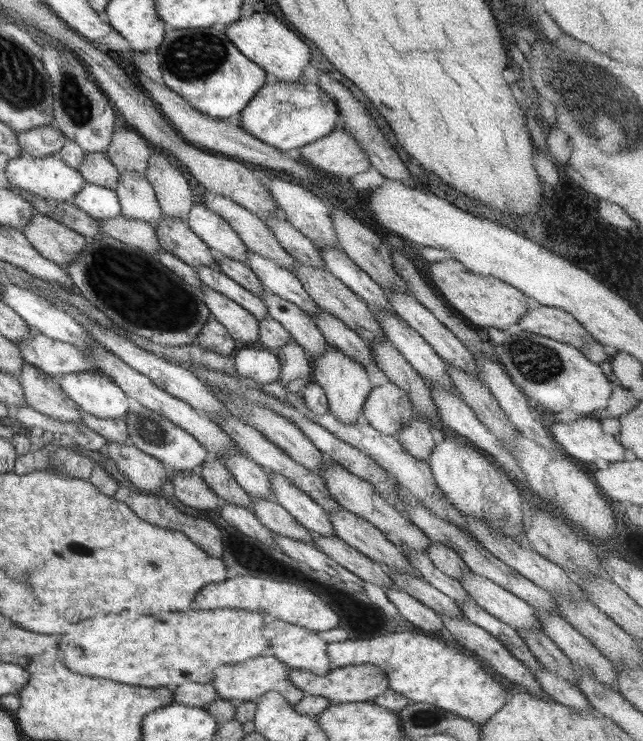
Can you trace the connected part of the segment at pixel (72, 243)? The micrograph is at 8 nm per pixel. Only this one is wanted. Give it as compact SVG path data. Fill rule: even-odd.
M38 213L21 232L41 256L59 266L73 262L85 250L88 241L82 234Z

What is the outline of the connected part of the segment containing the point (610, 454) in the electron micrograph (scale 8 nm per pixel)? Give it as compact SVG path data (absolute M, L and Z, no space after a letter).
M566 418L568 422L555 422L549 429L551 436L562 445L565 452L577 462L594 462L601 459L607 463L624 461L624 448L616 438L604 432L597 418Z

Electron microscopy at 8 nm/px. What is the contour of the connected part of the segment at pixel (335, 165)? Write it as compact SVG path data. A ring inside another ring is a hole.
M344 128L334 129L320 140L301 146L300 158L340 183L348 183L352 176L366 172L371 166L368 153Z

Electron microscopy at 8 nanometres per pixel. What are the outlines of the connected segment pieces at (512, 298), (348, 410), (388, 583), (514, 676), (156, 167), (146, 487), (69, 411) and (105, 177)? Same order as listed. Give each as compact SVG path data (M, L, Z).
M455 259L434 262L428 268L428 278L434 282L434 286L442 297L448 300L448 304L456 312L460 312L466 320L485 330L488 327L497 327L506 330L508 327L519 324L524 314L532 306L538 306L530 297L514 286L498 280L496 277L482 277L468 271Z
M326 343L326 351L312 360L311 366L311 376L314 376L316 383L324 388L329 410L342 423L356 423L360 410L364 408L364 401L372 390L366 369L360 363L354 361L352 357L348 357L346 353L342 353L340 349L328 343Z
M318 535L314 537L315 546L340 566L346 568L360 577L362 580L377 584L381 588L395 587L394 580L386 574L382 564L372 561L364 556L352 546L348 546L341 538L336 535Z
M442 613L438 614L446 627L454 637L454 640L458 640L461 646L474 652L476 657L485 666L490 665L490 668L498 673L498 676L504 677L514 684L522 684L522 687L526 688L526 692L529 694L534 694L537 698L547 698L541 688L541 684L538 683L532 674L532 672L515 656L510 653L510 650L506 648L497 638L492 637L490 633L482 627L474 624L468 618L458 615L456 617L448 617Z
M159 148L150 155L145 178L152 184L164 218L185 219L192 209L192 186L188 184L184 174L172 164L168 153Z
M108 441L99 452L114 460L120 473L144 493L159 494L166 480L170 481L170 473L162 462L130 443Z
M24 363L19 382L26 402L38 412L60 421L82 421L82 411L46 371Z
M106 151L86 153L79 168L86 183L96 184L103 188L115 190L120 176L116 165L108 159Z

